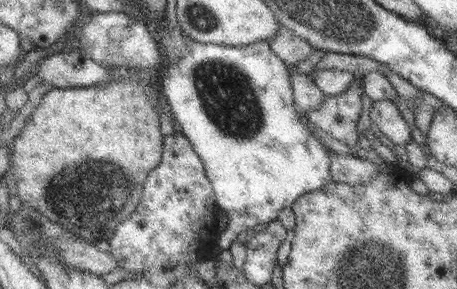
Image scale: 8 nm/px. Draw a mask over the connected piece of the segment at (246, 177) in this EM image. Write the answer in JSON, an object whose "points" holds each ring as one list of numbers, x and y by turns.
{"points":[[166,17,161,20,153,21,150,25,153,26,162,52,165,53,162,59,162,65,159,67,162,69,161,85,163,86,163,92,161,92,161,94,169,101,171,111,174,113,175,119,180,123,180,127,182,127,182,135,191,143,193,150,195,150,195,154,199,155,201,162,203,162,205,174,214,189,217,206,221,211,223,210,227,214,228,226,218,237,219,249,231,249,232,242,237,240,237,235,239,235,241,231,248,230,253,232,261,228,261,225,277,220,279,213,283,209,292,208,304,194,309,194,311,191,317,191,333,182,330,171,331,151,327,145,323,145,323,141,319,141,317,136,311,133,311,128,307,127,307,124,302,122,301,112,298,110,295,103,288,65,278,55,275,55,268,41,258,41,246,46,237,47,216,43,201,43,191,39,179,29,179,27,175,27,174,30,171,30,171,27,167,24]]}

